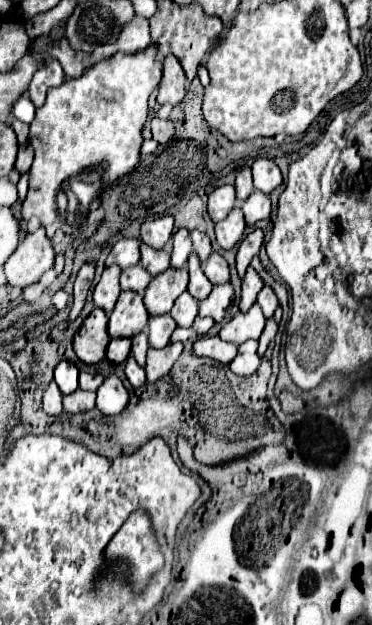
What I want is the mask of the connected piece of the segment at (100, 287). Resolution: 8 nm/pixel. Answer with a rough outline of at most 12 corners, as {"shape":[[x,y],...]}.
{"shape":[[117,264],[103,270],[93,290],[93,304],[107,314],[119,296]]}

